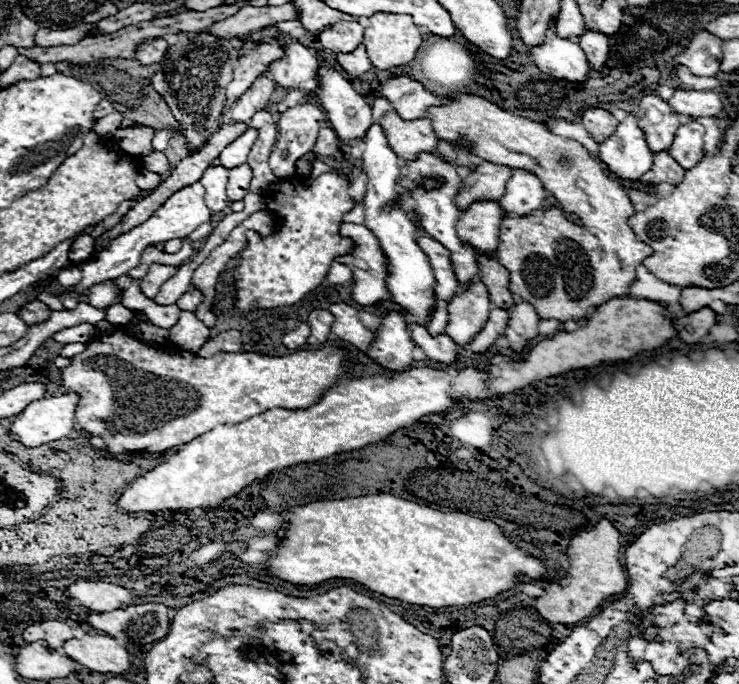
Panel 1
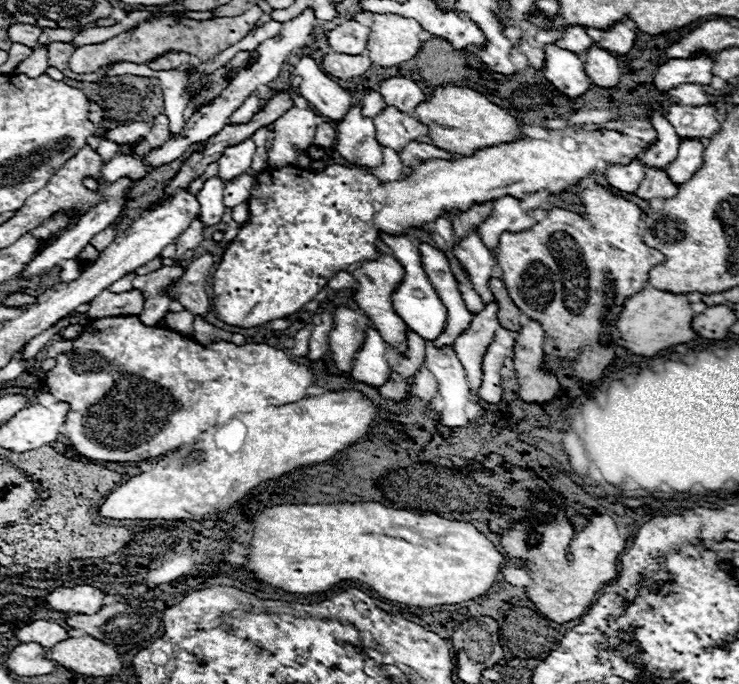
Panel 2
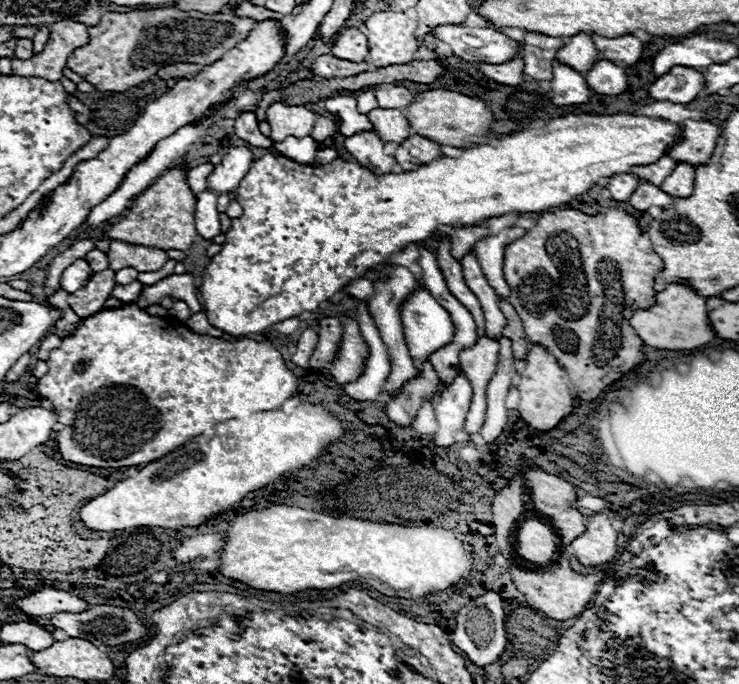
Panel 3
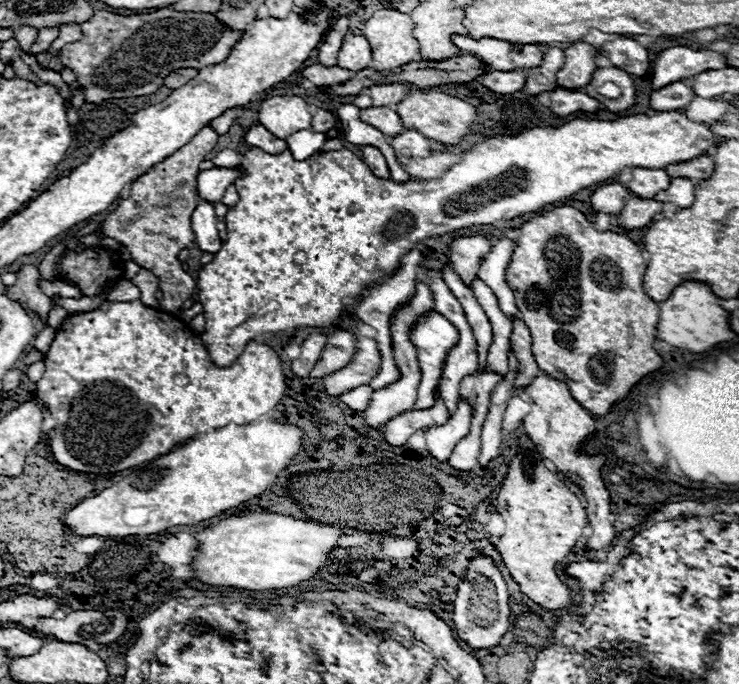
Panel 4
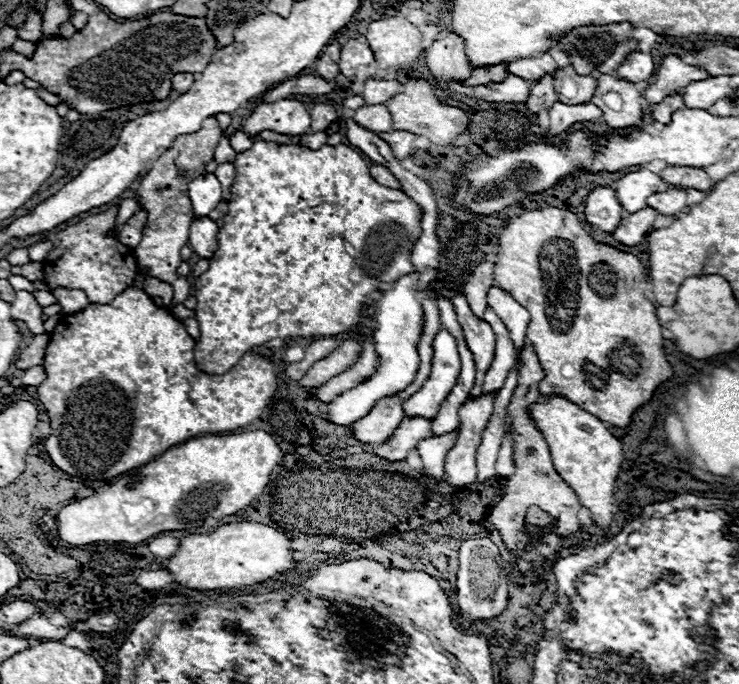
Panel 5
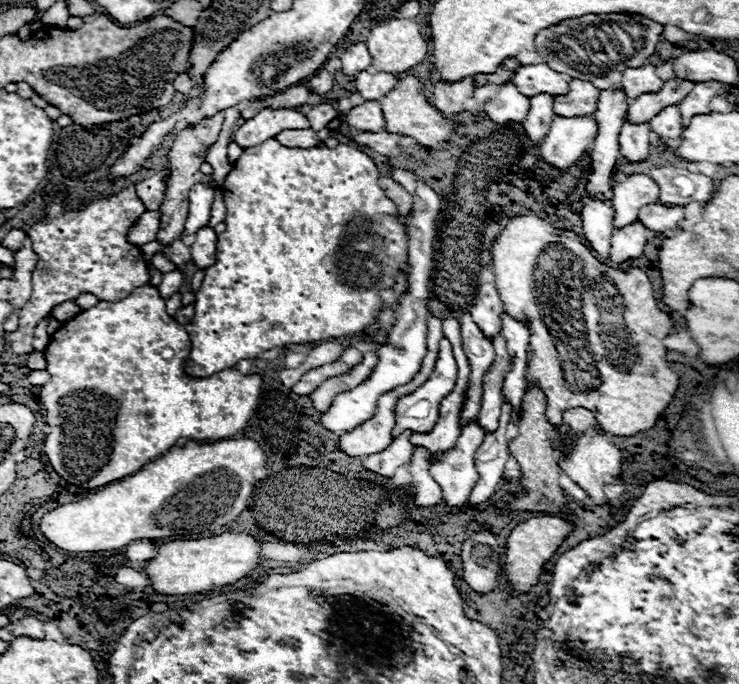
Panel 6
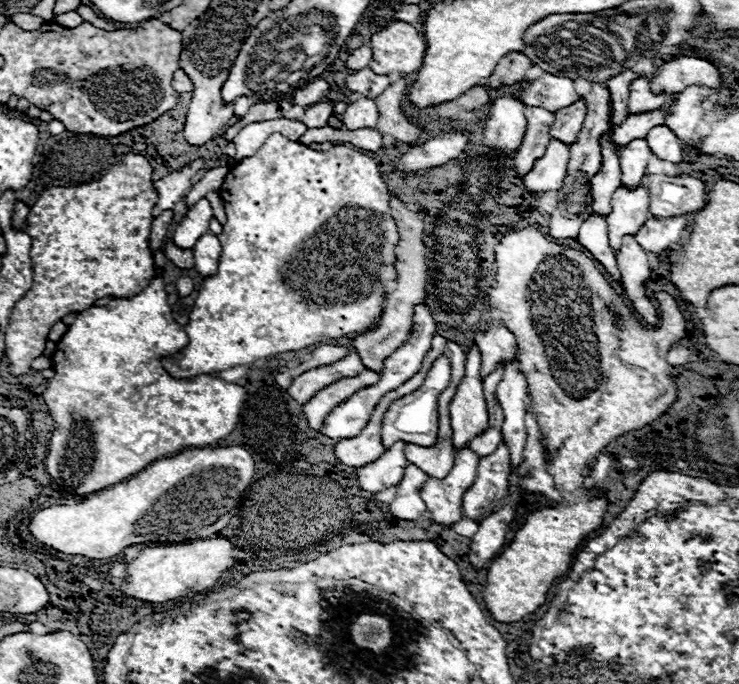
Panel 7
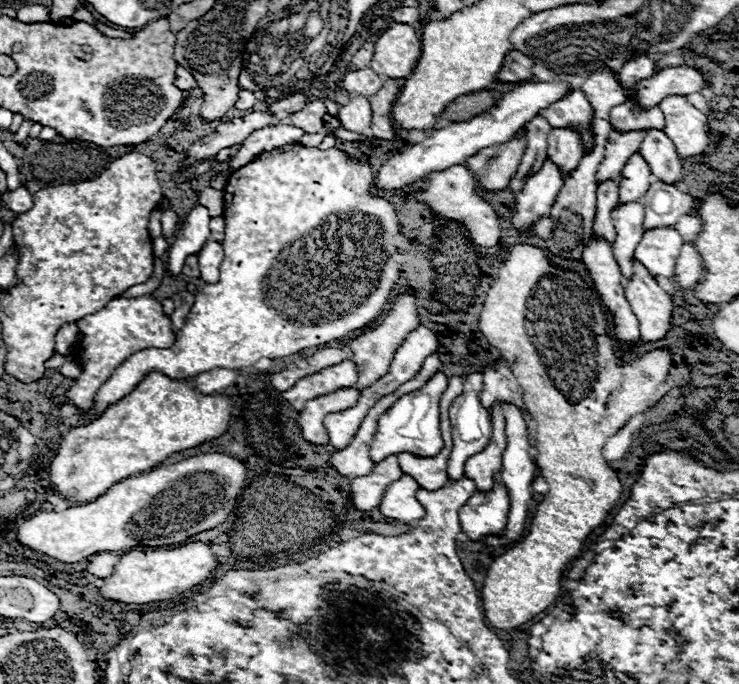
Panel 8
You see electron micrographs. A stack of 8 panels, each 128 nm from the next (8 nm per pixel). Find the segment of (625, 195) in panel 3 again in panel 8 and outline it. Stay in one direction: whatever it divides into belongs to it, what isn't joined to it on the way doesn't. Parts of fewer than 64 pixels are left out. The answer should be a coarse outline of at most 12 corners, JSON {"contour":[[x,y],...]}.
{"contour":[[604,238],[582,250],[622,352],[640,338],[624,278]]}

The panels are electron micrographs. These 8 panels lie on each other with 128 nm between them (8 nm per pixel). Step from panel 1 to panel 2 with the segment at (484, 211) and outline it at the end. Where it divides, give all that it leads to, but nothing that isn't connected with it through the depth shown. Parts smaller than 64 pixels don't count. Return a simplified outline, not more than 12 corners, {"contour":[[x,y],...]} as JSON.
{"contour":[[478,228],[456,240],[454,256],[470,272],[484,304],[494,300],[486,282],[500,276]]}

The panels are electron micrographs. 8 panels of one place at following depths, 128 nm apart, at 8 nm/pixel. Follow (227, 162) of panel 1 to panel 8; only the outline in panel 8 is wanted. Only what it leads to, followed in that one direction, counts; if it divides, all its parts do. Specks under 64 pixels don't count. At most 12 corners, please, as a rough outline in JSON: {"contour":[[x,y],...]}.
{"contour":[[196,206],[178,226],[168,270],[180,274],[188,254],[210,240],[210,214]]}

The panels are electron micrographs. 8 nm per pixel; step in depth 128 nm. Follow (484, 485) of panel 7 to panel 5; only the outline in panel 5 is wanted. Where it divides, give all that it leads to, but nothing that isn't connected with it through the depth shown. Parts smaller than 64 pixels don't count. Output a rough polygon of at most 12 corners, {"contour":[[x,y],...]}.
{"contour":[[512,368],[494,398],[494,412],[476,452],[478,482],[496,476],[494,462],[516,388]]}

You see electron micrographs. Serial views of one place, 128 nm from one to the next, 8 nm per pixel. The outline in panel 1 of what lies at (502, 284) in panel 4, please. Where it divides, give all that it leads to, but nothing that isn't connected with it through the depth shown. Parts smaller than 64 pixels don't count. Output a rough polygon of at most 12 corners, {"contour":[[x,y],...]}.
{"contour":[[518,168],[500,204],[508,216],[538,210],[544,186]]}

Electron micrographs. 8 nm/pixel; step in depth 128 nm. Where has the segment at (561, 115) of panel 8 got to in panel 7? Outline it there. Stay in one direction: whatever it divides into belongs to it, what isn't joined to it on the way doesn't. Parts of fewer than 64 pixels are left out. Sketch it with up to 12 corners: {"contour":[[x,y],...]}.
{"contour":[[544,72],[520,100],[556,112],[576,102],[570,78]]}

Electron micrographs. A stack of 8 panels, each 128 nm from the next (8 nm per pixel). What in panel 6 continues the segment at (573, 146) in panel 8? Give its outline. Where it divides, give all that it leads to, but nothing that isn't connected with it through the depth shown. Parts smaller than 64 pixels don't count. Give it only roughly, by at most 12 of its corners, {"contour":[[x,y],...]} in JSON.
{"contour":[[572,78],[564,96],[554,96],[554,114],[590,116],[600,92]]}

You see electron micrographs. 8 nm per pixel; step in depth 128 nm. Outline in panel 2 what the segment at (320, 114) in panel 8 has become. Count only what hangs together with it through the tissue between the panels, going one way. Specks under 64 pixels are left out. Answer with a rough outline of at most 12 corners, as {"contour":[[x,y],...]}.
{"contour":[[322,122],[316,128],[314,144],[332,148],[336,130]]}

